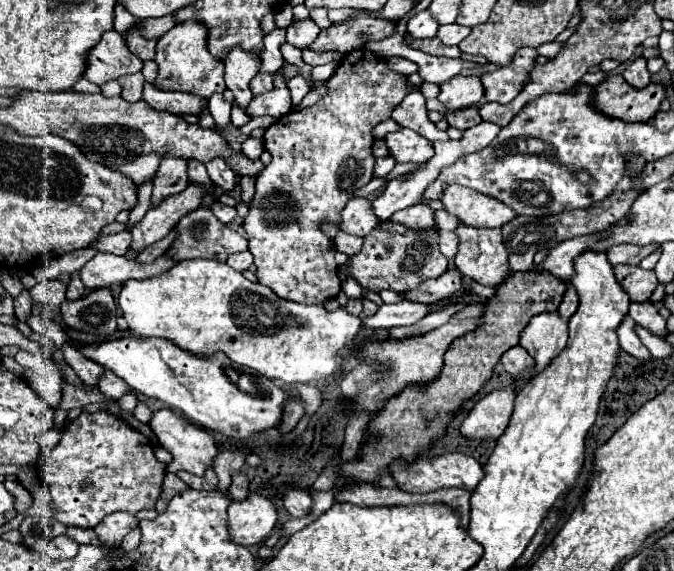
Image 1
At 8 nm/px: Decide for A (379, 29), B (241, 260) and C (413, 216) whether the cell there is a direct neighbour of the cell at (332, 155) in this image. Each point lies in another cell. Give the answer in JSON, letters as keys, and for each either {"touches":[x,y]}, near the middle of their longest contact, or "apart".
{"A":{"touches":[353,50]},"B":{"touches":[251,254]},"C":"apart"}

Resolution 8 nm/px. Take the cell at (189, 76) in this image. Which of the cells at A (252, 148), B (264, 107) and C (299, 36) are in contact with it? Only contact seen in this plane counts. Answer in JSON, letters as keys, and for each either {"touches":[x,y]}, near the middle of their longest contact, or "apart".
{"A":"apart","B":"apart","C":"apart"}

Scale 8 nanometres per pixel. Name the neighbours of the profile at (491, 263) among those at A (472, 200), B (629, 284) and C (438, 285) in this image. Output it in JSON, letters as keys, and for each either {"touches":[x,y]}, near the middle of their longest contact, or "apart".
{"A":{"touches":[480,227]},"B":"apart","C":{"touches":[460,272]}}

